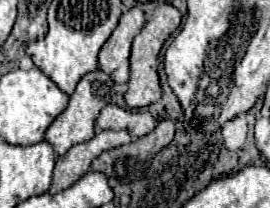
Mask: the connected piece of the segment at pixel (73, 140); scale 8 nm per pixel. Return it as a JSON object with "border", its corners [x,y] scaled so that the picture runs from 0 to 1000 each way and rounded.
{"border":[[[370,332],[311,361],[296,380],[296,399],[281,409],[281,438],[259,466],[252,514],[200,572],[200,591],[170,620],[170,678],[193,697],[193,716],[215,745],[237,745],[267,697],[304,688],[304,678],[333,678],[333,659],[348,659],[348,582],[363,563],[363,543],[378,534],[378,514],[393,514],[407,495],[407,438],[415,438],[422,389]]]}

